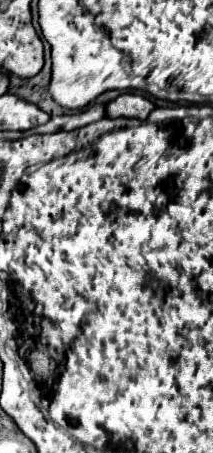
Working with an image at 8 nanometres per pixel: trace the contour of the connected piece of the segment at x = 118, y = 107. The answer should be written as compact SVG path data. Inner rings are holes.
M122 94L116 100L106 104L106 116L108 118L124 116L124 118L144 120L152 110L154 110L154 104L140 94Z

